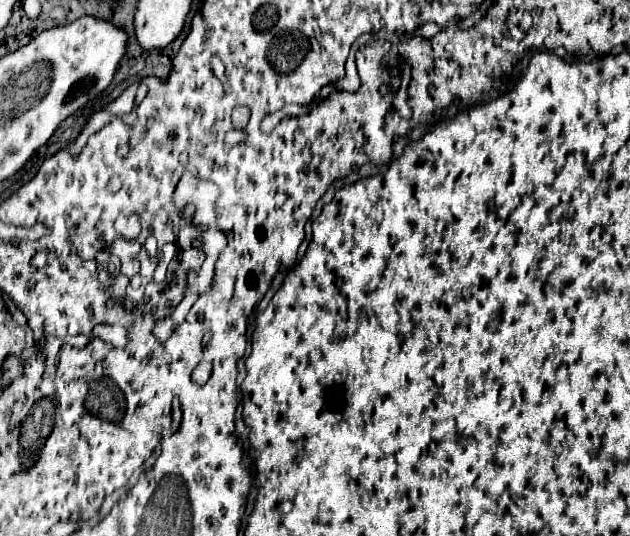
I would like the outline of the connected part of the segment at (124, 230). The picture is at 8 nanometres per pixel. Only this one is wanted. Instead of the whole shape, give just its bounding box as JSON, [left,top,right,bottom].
[114,217,141,240]

